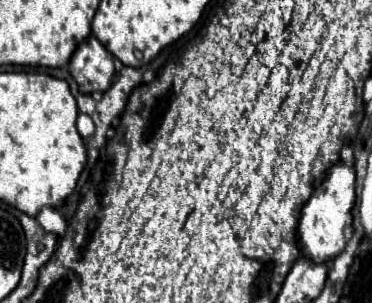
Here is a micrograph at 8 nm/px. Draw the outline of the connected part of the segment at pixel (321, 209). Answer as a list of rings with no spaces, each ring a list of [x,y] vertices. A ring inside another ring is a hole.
[[[340,159],[328,169],[326,179],[312,193],[312,197],[302,209],[302,217],[298,223],[302,255],[310,257],[316,263],[324,263],[324,261],[332,261],[336,255],[342,253],[342,249],[346,247],[346,243],[354,233],[352,227],[354,201],[356,201],[356,169],[354,165],[348,165]]]

